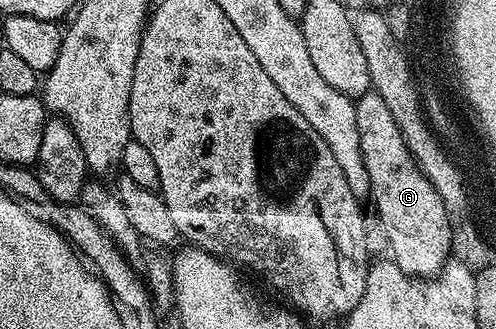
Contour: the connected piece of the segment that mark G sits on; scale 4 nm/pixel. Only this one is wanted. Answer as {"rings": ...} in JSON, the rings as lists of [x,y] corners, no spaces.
{"rings":[[[376,91],[365,92],[357,97],[354,109],[356,110],[356,130],[360,130],[360,150],[364,158],[364,166],[368,170],[370,191],[374,208],[378,211],[378,220],[386,231],[386,240],[390,243],[389,255],[395,264],[400,266],[410,276],[429,278],[437,276],[442,271],[443,264],[451,259],[451,244],[453,232],[450,229],[448,210],[444,210],[444,202],[440,194],[428,182],[428,178],[418,168],[417,162],[412,158],[404,138],[400,134],[400,126],[396,126],[396,118],[392,118],[392,110],[388,110],[384,98]]]}

